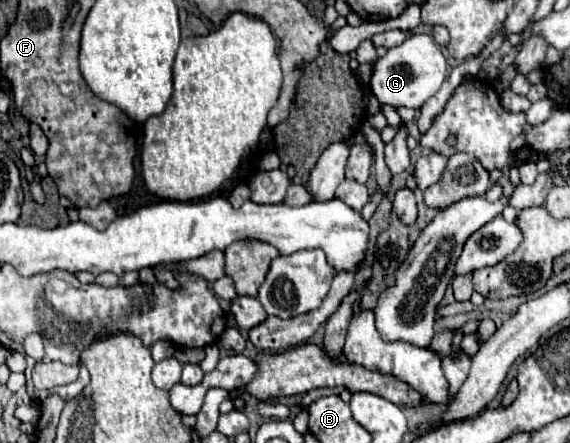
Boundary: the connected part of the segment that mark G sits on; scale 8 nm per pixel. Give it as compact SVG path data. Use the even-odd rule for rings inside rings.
M411 35L407 37L405 43L389 49L387 55L375 63L375 69L371 75L371 91L383 105L421 109L423 103L429 97L433 97L443 85L445 73L447 73L447 63L439 45L433 41L433 37Z

